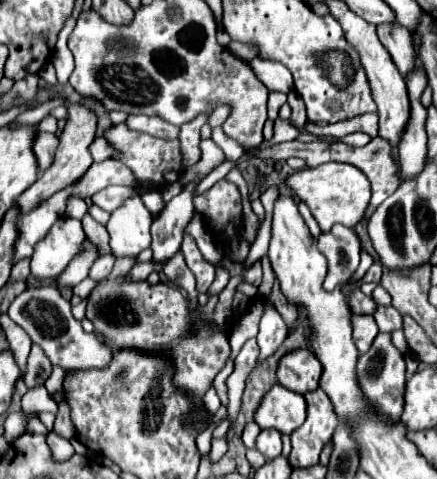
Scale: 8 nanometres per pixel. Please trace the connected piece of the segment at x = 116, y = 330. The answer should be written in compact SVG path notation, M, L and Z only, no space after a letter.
M124 276L118 280L102 280L88 296L86 318L94 324L94 330L104 336L112 350L140 348L148 352L162 352L164 348L176 364L174 384L188 390L196 398L198 406L202 406L204 392L212 386L214 376L222 370L230 356L230 344L224 332L208 330L204 324L198 326L196 334L188 330L192 322L186 300L176 288L162 282L154 286L148 282L126 282Z

